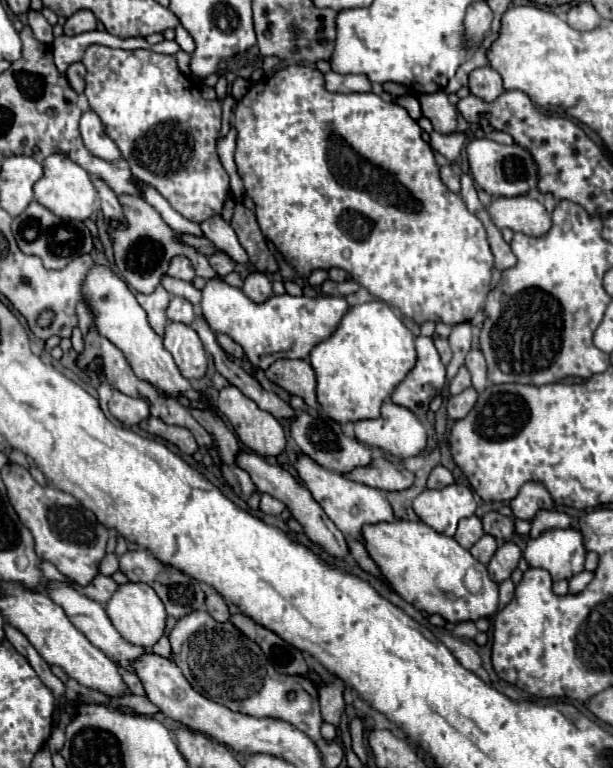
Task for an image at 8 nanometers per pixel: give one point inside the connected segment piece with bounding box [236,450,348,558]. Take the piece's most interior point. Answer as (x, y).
(268, 478)

